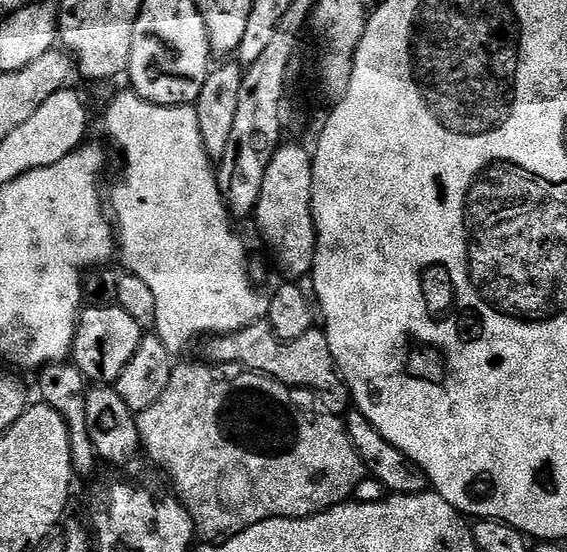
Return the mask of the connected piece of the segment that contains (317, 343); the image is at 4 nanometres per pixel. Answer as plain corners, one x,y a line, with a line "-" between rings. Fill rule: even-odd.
263,321
253,323
239,331
233,331
227,335
215,335
207,338
205,358
212,363
220,363
227,367
237,367
247,371
255,371
257,375
267,375
276,381
280,381
285,387
299,389
303,387
306,391
315,391
316,394
322,395
321,410
328,415
345,416
346,412
351,410
352,400
350,391
346,388
346,383
342,375
338,372
338,367
334,364
332,349
328,345
328,337
325,330
311,329
304,333
302,337
295,340
280,340
276,333
271,329
269,322

